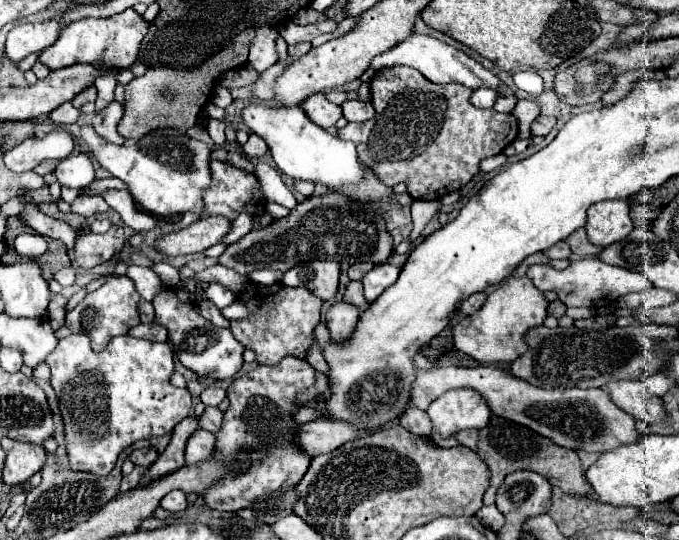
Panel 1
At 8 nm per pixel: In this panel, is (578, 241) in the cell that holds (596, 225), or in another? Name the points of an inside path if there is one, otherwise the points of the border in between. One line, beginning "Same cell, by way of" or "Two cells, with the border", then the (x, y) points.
Two cells, with the border (585, 228), (590, 243), (593, 243), (594, 245), (603, 248)

